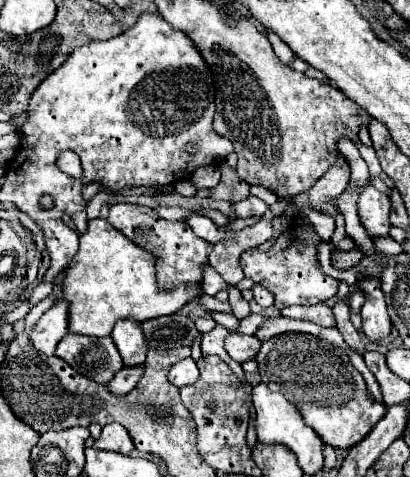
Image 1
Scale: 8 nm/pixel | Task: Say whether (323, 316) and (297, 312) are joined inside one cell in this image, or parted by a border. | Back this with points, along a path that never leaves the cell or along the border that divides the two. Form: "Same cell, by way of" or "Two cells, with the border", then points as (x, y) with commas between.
Same cell, by way of (318, 309)

